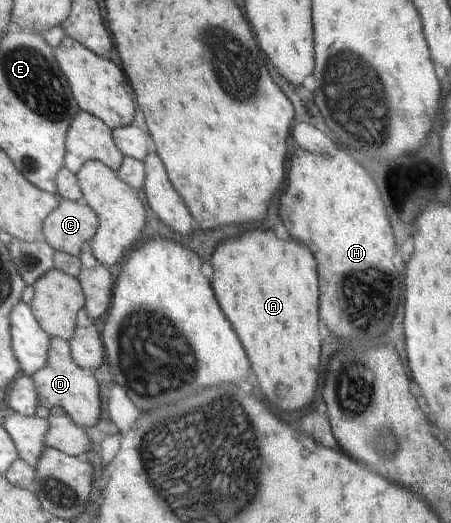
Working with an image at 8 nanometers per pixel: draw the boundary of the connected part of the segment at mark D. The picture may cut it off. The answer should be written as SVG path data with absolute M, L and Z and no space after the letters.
M53 336L49 354L49 363L41 368L34 380L39 392L39 404L53 408L62 407L83 428L94 426L102 416L102 398L100 398L100 384L94 374L86 374L84 369L74 360L73 350L69 340Z

